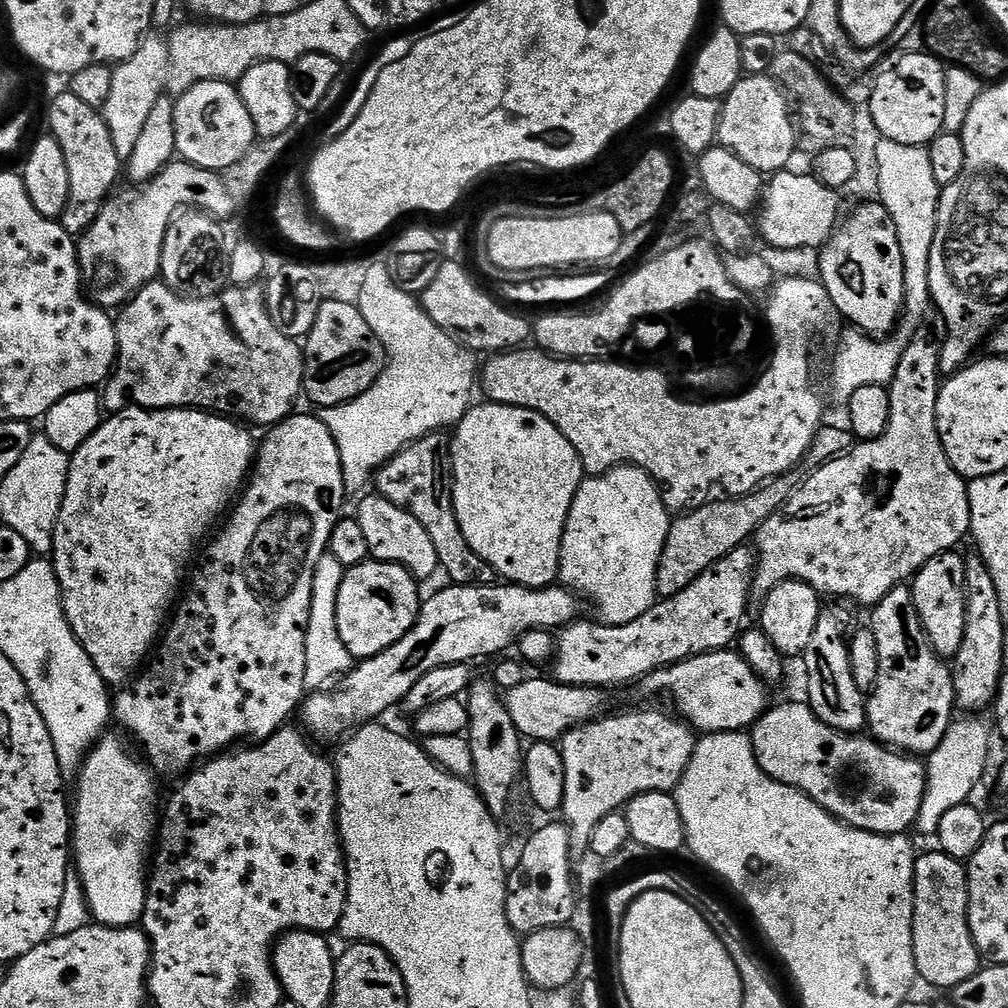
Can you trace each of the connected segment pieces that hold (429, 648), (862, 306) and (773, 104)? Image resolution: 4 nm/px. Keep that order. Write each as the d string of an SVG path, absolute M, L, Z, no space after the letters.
M497 582L495 584L452 584L432 597L425 599L420 606L420 613L414 626L401 640L394 642L382 654L371 656L368 660L361 660L353 667L347 676L343 677L342 685L337 692L333 690L316 690L303 701L298 716L304 719L303 727L317 741L332 740L335 736L343 737L357 727L358 721L372 722L383 712L399 705L414 690L414 682L422 678L422 674L430 674L430 670L438 670L438 666L451 664L472 664L483 656L499 657L508 647L515 645L530 630L559 630L565 624L571 624L581 615L580 604L576 593L568 591L563 586L549 586L546 588L523 588L521 584Z
M879 202L864 204L853 216L845 215L839 221L827 244L819 249L820 273L818 279L828 291L833 309L849 320L853 329L880 338L897 327L906 308L906 277L904 275L904 245L898 242L896 227L886 206Z
M745 75L723 97L720 110L719 147L728 148L746 166L761 174L785 171L796 152L796 128L792 125L789 97L771 75Z

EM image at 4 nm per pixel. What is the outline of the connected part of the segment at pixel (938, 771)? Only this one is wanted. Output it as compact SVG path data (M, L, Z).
M953 719L946 730L942 742L926 757L926 788L922 798L922 806L918 810L918 818L914 825L928 838L935 837L938 825L954 806L962 806L973 799L972 791L980 784L984 771L988 768L988 728L980 720Z

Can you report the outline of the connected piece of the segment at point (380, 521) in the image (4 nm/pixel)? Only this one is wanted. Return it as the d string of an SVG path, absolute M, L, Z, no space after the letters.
M371 494L360 504L360 509L354 512L354 519L358 526L362 526L362 534L366 537L369 557L373 560L381 560L387 564L401 564L417 581L425 582L438 572L438 550L434 550L434 542L430 542L430 534L422 530L422 525L414 514L406 514L394 502L390 502L385 496Z

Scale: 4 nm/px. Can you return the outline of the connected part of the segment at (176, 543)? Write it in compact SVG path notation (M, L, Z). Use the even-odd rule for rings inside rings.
M198 408L125 410L109 415L97 431L86 438L76 452L71 453L68 486L65 490L65 497L62 498L56 529L53 531L53 548L50 559L60 583L60 601L64 603L66 618L70 622L78 642L82 642L86 654L90 654L90 662L94 662L98 674L102 674L105 684L109 686L127 685L141 671L142 665L149 659L154 645L161 639L162 629L170 616L170 609L173 607L174 601L181 591L182 581L189 571L188 559L191 558L196 543L207 534L208 527L220 515L223 517L229 511L230 505L237 499L238 493L245 487L246 481L249 479L250 469L254 464L254 440L252 444L252 436L247 430L249 431L243 423L237 422L235 419L205 412Z

